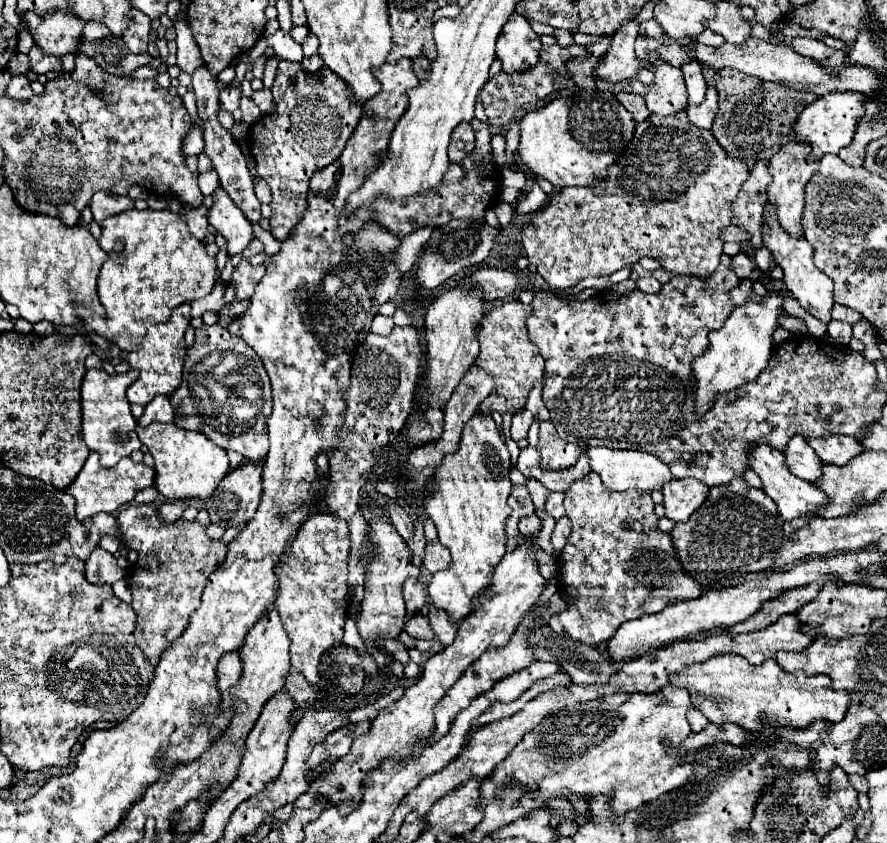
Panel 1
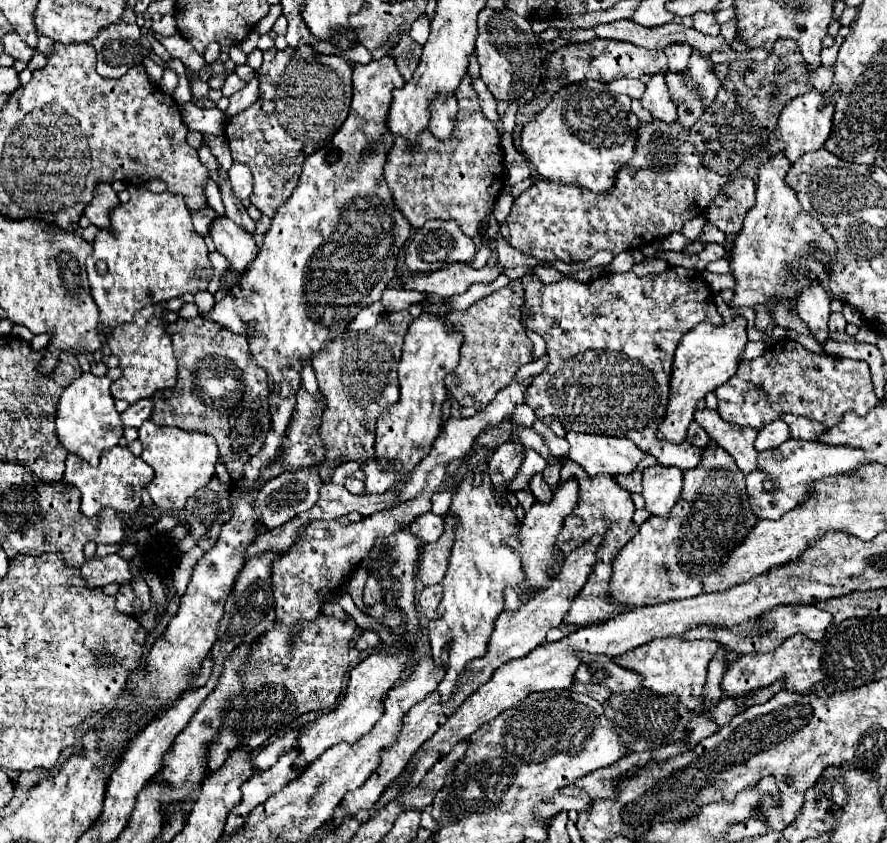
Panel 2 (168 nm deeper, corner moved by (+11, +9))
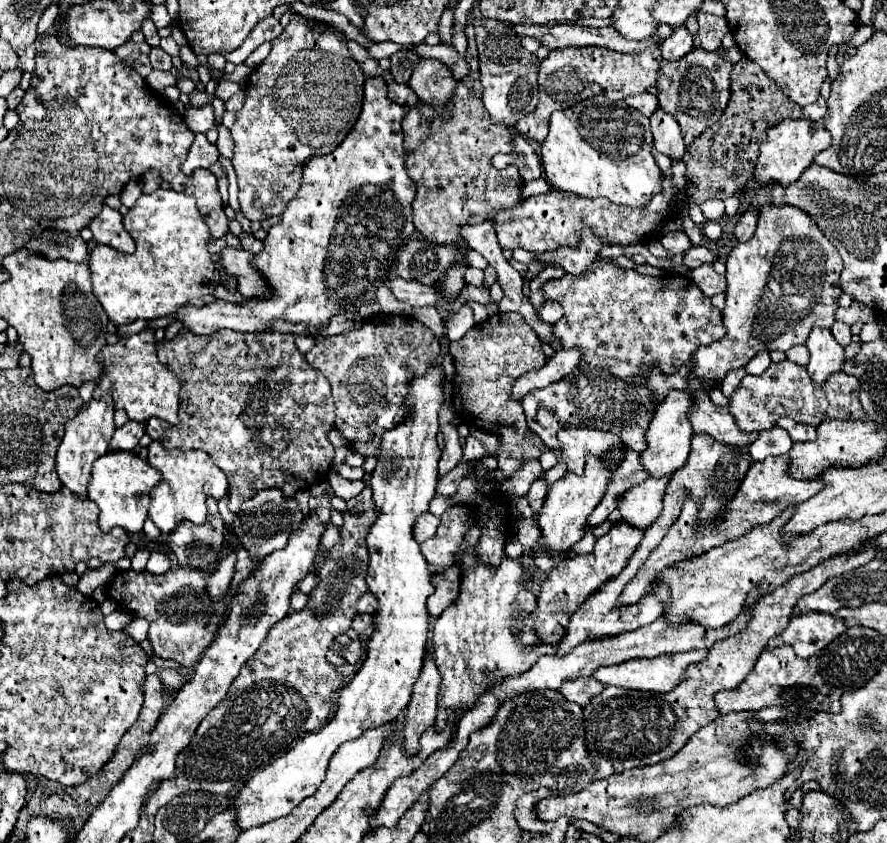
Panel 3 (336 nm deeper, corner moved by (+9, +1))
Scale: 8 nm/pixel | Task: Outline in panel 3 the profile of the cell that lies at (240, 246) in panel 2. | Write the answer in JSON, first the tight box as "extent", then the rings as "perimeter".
{"extent":[219,247,263,297],"perimeter":[[[225,247],[219,257],[225,273],[237,279],[239,293],[243,297],[251,297],[251,293],[259,293],[259,289],[263,289],[263,281],[259,281],[259,277],[255,277],[255,269],[251,269],[253,253],[247,253],[245,249]]]}

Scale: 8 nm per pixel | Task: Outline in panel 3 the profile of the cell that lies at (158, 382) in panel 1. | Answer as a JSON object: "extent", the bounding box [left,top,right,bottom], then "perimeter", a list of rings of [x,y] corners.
{"extent":[93,327,181,425],"perimeter":[[[145,327],[137,335],[121,337],[115,345],[105,345],[101,349],[101,359],[105,363],[107,375],[101,377],[93,397],[101,397],[103,393],[111,391],[115,409],[123,409],[133,421],[147,421],[149,417],[159,417],[171,425],[179,423],[177,409],[181,381],[167,365],[159,363],[155,351],[155,331],[151,327]]]}

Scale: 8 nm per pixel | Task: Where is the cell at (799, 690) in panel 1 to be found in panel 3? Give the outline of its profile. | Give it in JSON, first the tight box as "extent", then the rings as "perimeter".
{"extent":[593,649,707,693],"perimeter":[[[695,649],[695,651],[685,651],[685,653],[673,653],[673,655],[659,655],[651,659],[637,659],[637,661],[625,661],[619,665],[611,667],[599,667],[597,673],[593,675],[597,681],[603,685],[615,685],[615,687],[625,687],[625,689],[635,689],[635,691],[649,691],[649,693],[667,693],[679,685],[681,679],[685,679],[687,667],[691,663],[701,663],[707,657],[707,649]]]}

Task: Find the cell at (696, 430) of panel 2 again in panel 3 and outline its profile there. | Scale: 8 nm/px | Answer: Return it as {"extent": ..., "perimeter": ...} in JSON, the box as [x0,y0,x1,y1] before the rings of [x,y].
{"extent":[589,449,649,527],"perimeter":[[[629,449],[627,451],[627,457],[619,465],[619,469],[615,469],[615,473],[613,473],[609,485],[607,485],[607,491],[603,495],[603,501],[591,513],[591,519],[589,521],[593,521],[593,527],[601,525],[609,517],[609,513],[613,509],[617,509],[617,503],[623,499],[621,495],[625,495],[633,485],[643,483],[647,477],[649,477],[649,473],[641,465],[639,453]]]}

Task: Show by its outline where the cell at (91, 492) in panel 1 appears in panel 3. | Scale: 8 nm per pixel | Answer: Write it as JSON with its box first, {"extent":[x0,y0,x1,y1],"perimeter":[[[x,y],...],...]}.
{"extent":[87,451,161,533],"perimeter":[[[113,451],[99,457],[93,465],[93,477],[87,493],[87,499],[99,505],[99,529],[111,531],[113,527],[121,527],[129,533],[139,533],[147,519],[149,493],[159,481],[161,475],[131,451]]]}

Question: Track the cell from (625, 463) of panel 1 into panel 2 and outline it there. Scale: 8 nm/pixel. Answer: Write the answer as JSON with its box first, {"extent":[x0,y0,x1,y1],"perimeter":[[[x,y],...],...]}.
{"extent":[567,433,645,475],"perimeter":[[[567,433],[569,441],[567,459],[575,461],[593,475],[629,475],[637,469],[639,461],[645,457],[643,451],[629,439],[609,437],[609,435],[589,435],[589,433]]]}

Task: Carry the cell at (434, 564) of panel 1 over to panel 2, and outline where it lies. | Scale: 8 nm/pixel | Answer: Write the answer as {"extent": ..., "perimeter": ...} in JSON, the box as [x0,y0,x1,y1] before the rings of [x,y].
{"extent":[411,511,443,543],"perimeter":[[[427,511],[421,517],[417,517],[417,521],[411,525],[411,531],[415,535],[419,535],[423,539],[423,543],[437,541],[443,533],[443,517],[435,515],[433,511]]]}

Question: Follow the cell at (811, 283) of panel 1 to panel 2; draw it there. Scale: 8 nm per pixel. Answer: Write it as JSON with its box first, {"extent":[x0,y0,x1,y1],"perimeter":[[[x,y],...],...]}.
{"extent":[797,285,829,343],"perimeter":[[[811,285],[809,289],[805,289],[801,293],[801,297],[797,299],[797,313],[801,317],[801,321],[807,325],[807,329],[811,331],[811,335],[817,339],[817,343],[827,343],[829,341],[829,297],[825,293],[825,289],[821,285]]]}

